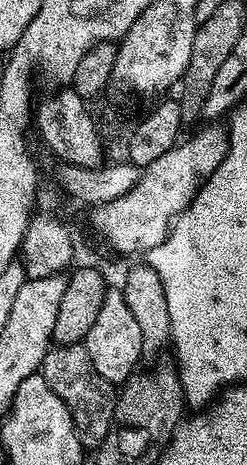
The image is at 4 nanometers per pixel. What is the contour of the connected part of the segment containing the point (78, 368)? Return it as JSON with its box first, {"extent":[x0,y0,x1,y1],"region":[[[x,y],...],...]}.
{"extent":[41,345,117,448],"region":[[[52,345],[43,358],[41,373],[49,388],[53,388],[57,396],[61,396],[61,400],[71,413],[80,442],[87,448],[98,447],[111,427],[111,423],[115,421],[117,390],[112,382],[105,380],[105,376],[97,372],[97,368],[93,368],[93,360],[89,360],[86,345]]]}

